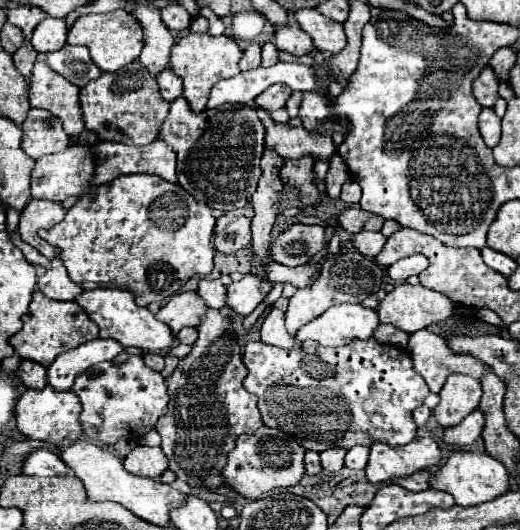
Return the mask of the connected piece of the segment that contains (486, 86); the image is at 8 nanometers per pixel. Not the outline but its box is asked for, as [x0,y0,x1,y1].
[474,65,498,107]

